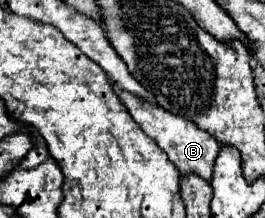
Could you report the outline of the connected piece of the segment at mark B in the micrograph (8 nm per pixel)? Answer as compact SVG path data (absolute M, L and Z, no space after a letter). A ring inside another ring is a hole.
M112 84L114 86L114 92L118 94L120 102L126 106L126 110L130 112L130 116L142 126L142 130L156 140L156 144L168 154L168 160L172 160L172 164L180 170L180 174L198 174L202 176L204 180L210 182L212 178L212 168L214 168L214 160L218 156L218 150L220 150L220 142L210 136L206 130L200 130L194 122L178 116L178 114L172 114L168 110L164 110L162 106L158 106L156 102L150 102L150 100L144 100L132 92L126 92L122 90L118 84Z

